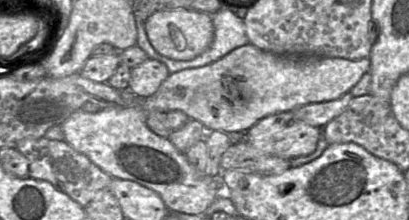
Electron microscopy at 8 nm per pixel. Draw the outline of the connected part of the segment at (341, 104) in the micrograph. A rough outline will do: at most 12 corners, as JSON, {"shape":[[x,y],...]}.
{"shape":[[348,92],[336,100],[310,103],[287,112],[322,129],[346,109]]}

